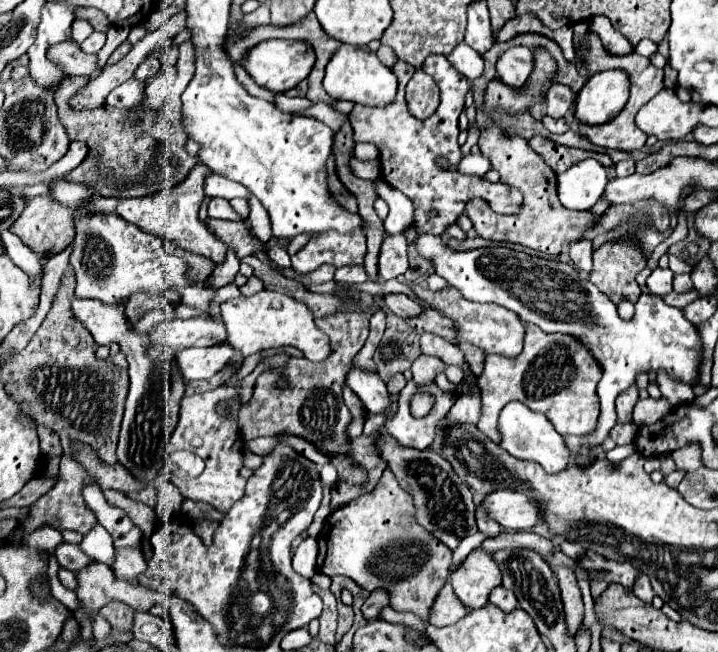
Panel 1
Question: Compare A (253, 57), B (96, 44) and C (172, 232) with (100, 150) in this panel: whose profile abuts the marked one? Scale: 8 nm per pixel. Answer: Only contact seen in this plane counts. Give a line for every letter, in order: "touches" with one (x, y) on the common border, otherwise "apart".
A: apart
B: apart
C: touches (154, 192)

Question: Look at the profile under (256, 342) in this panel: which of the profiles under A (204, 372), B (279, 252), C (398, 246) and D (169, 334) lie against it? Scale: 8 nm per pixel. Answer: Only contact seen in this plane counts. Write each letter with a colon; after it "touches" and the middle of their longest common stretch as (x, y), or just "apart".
A: touches (230, 345)
B: apart
C: apart
D: touches (225, 328)

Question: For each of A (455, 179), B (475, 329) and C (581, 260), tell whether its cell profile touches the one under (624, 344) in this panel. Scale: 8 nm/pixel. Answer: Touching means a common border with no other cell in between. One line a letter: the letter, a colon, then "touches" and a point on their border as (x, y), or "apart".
A: touches (432, 235)
B: touches (487, 302)
C: touches (578, 270)

